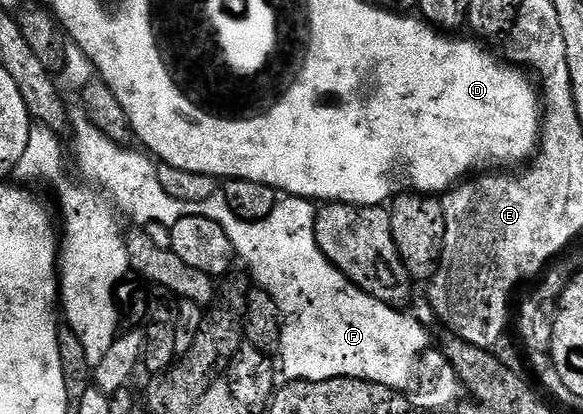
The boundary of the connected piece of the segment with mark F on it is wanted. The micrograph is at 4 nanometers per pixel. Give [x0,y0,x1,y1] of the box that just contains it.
[16,120,431,391]

